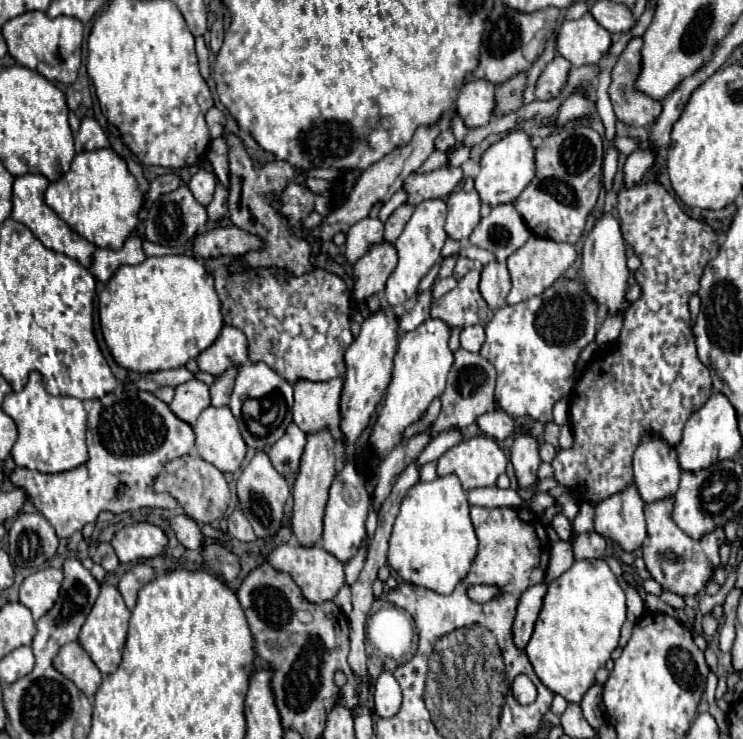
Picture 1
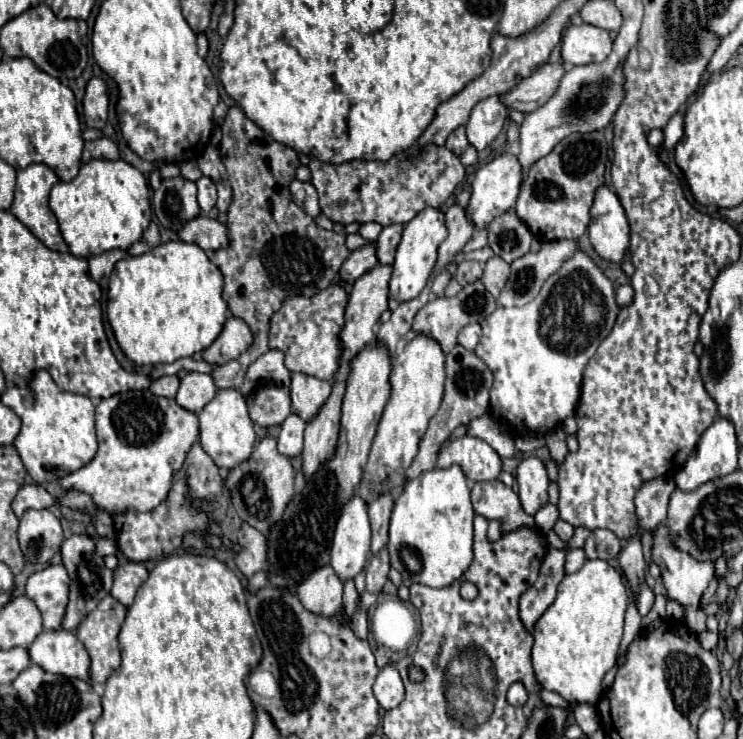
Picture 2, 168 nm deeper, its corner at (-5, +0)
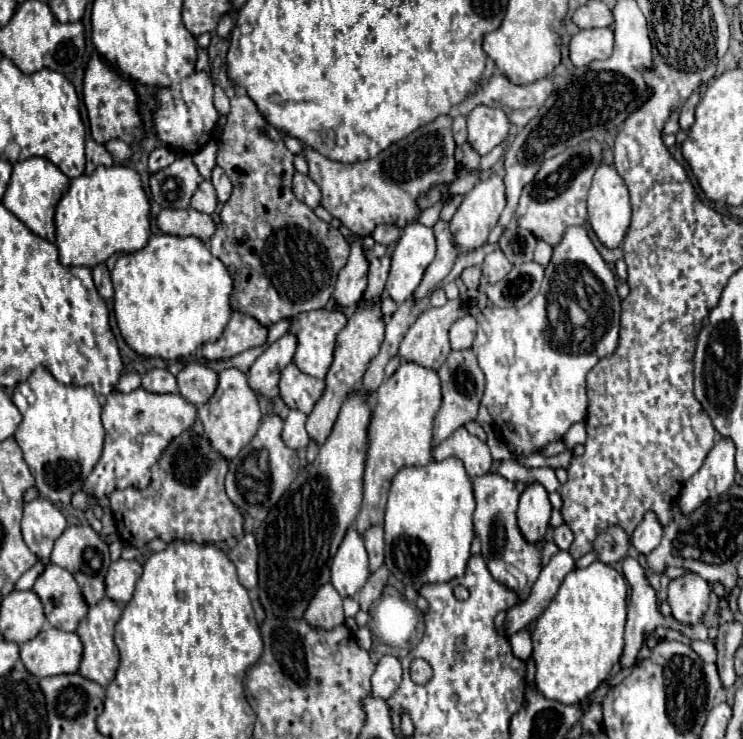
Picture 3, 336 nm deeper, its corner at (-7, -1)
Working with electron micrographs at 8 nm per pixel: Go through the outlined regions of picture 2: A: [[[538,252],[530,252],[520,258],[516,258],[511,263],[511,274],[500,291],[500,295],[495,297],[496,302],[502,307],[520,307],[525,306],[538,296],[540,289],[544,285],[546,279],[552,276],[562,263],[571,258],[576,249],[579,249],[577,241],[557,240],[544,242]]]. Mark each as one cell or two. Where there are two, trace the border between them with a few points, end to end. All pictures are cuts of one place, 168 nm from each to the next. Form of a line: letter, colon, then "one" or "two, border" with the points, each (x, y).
A: one

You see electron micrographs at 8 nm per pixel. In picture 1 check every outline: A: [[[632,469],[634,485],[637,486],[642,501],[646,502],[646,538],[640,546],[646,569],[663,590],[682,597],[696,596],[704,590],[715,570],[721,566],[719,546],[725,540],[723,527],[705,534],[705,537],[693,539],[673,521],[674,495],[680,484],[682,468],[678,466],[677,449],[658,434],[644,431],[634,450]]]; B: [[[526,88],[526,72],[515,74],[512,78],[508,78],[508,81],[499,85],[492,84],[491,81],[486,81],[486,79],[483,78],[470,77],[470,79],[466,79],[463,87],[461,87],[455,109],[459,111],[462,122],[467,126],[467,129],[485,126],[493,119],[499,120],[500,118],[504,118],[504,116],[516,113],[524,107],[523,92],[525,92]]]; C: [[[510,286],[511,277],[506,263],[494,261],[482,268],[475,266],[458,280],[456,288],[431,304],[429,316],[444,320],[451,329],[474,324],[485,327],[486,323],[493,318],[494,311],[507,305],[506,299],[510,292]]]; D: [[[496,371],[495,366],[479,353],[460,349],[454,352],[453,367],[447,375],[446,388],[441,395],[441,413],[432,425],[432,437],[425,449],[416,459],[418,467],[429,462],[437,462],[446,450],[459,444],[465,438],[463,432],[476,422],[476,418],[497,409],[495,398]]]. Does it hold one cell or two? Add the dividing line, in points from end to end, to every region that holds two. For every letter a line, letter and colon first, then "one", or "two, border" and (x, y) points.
A: two, border (673, 497), (662, 497), (659, 500), (646, 503)
B: two, border (496, 85), (493, 90), (494, 106), (491, 112), (493, 118)
C: two, border (480, 268), (479, 293), (484, 302), (493, 311)
D: two, border (462, 432), (458, 428), (448, 428), (432, 437)

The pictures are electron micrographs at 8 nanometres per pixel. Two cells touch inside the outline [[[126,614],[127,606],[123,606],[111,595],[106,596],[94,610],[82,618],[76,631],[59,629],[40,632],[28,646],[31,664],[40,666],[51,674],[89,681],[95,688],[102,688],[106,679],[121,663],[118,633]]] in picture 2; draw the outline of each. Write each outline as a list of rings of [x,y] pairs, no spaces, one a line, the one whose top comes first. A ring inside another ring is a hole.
[[[109,595],[103,598],[94,610],[82,618],[82,621],[76,627],[76,631],[74,631],[76,638],[84,644],[88,651],[88,657],[90,657],[89,682],[95,688],[102,688],[102,685],[106,683],[106,679],[109,678],[110,674],[120,666],[121,653],[118,646],[118,633],[124,623],[126,614],[127,606],[123,606],[121,602],[118,602],[118,600]]]
[[[43,630],[28,646],[31,664],[46,672],[90,680],[90,657],[86,647],[70,630]]]

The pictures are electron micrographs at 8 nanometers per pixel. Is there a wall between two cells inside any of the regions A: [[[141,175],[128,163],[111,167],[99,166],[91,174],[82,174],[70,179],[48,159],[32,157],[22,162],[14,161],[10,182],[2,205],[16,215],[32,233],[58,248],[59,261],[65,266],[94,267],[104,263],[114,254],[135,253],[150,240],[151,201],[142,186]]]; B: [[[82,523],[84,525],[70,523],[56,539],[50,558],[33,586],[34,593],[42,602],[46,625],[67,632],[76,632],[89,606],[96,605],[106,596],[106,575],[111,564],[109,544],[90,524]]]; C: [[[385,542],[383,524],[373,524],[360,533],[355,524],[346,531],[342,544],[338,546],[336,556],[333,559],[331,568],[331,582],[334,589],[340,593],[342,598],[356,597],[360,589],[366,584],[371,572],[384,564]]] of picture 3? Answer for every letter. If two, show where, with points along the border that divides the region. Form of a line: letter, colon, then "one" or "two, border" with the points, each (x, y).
A: two, border (70, 179), (54, 207), (55, 243)
B: two, border (47, 563), (54, 562), (69, 572), (88, 606)
C: two, border (363, 533), (365, 550), (368, 555), (368, 565), (371, 571)

